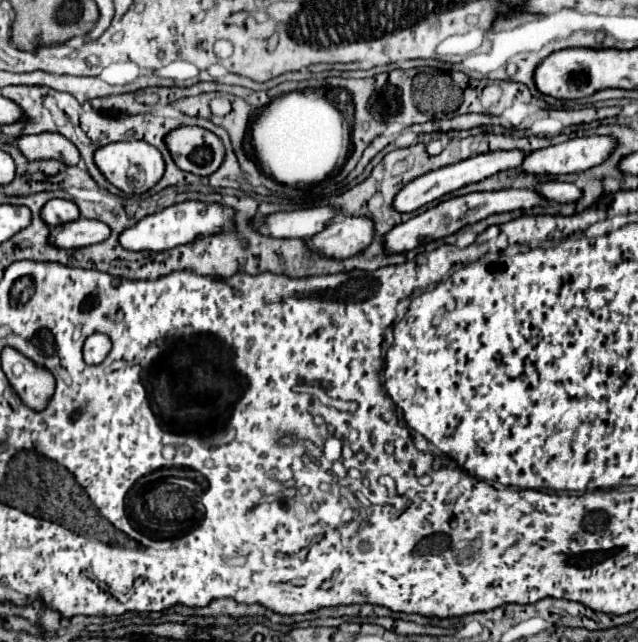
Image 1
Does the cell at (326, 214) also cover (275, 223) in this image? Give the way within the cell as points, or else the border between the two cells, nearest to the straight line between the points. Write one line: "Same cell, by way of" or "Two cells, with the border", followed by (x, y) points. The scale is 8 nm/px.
Same cell, by way of (301, 220)

